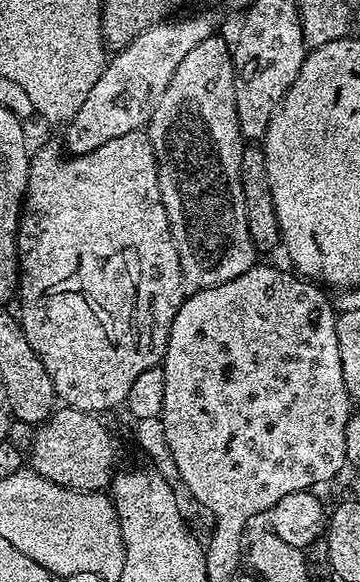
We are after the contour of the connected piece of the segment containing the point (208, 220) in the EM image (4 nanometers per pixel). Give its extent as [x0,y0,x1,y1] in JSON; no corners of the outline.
[147,36,259,291]

